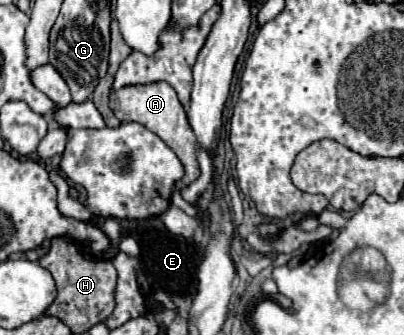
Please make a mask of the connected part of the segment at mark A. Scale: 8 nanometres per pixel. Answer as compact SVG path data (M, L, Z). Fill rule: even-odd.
M154 82L144 86L124 86L120 90L110 90L110 108L120 122L138 122L146 126L150 132L158 134L168 148L174 150L178 160L184 164L184 176L178 186L188 186L200 176L196 160L196 136L188 126L186 112L172 86L168 86L166 82Z

